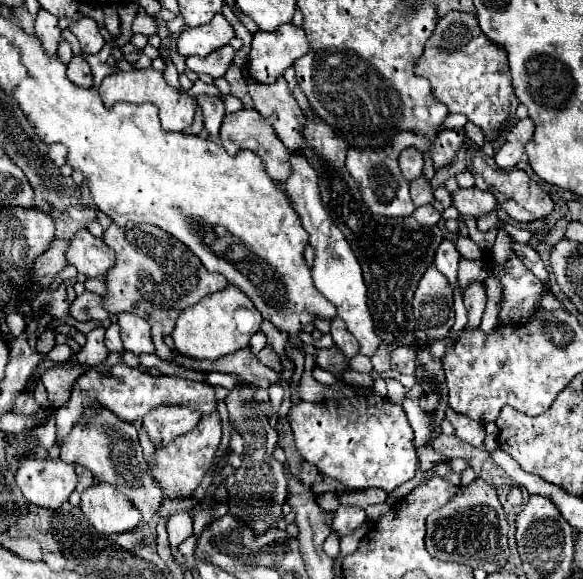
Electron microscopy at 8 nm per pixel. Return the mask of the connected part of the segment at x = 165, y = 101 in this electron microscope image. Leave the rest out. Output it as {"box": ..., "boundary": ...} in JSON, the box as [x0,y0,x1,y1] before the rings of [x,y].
{"box":[99,68,197,132],"boundary":[[[153,68],[113,72],[111,76],[107,76],[107,78],[101,82],[99,94],[101,94],[101,98],[103,98],[103,102],[105,102],[107,106],[113,106],[113,104],[117,104],[117,102],[133,102],[133,104],[151,102],[151,104],[155,104],[155,106],[159,108],[159,118],[161,118],[163,130],[169,130],[169,132],[183,132],[185,128],[189,128],[191,122],[193,122],[195,108],[197,108],[197,102],[195,102],[193,96],[171,88],[171,86],[165,82],[163,72],[153,70]]]}

